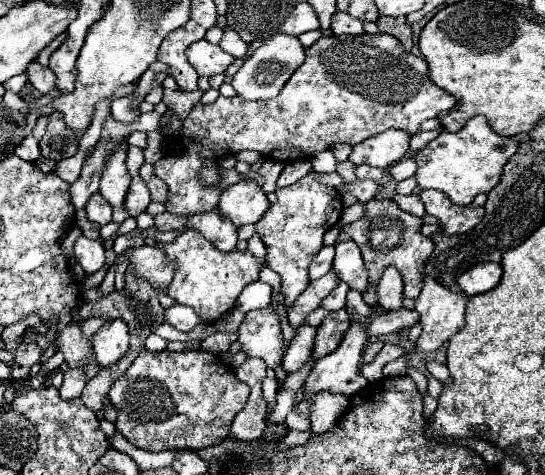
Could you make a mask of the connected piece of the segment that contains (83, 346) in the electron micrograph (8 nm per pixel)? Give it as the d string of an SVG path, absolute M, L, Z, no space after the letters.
M70 321L58 335L58 351L64 353L64 359L68 361L70 367L82 367L92 379L98 373L98 365L90 365L86 359L92 357L92 345L90 341L82 339L80 325Z

